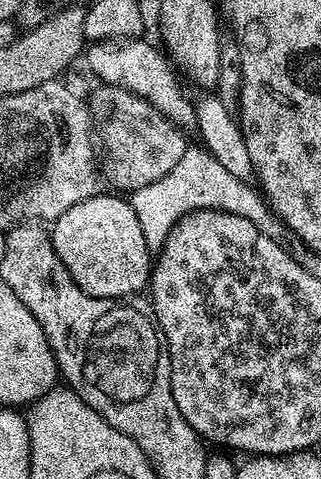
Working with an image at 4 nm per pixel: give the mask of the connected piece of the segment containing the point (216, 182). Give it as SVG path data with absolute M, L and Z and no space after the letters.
M192 147L168 175L146 187L133 190L130 200L150 251L158 251L164 245L169 231L176 225L177 219L195 209L226 210L230 214L242 215L254 222L268 238L285 242L285 222L278 217L273 219L273 212L267 202L250 186L249 182L238 179L222 163L214 160L205 148Z

